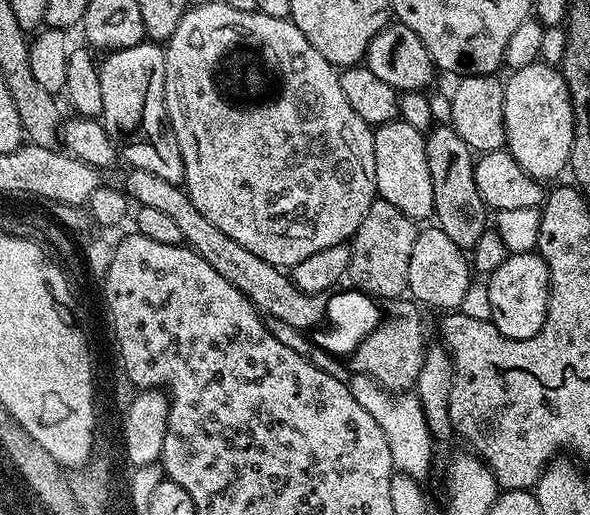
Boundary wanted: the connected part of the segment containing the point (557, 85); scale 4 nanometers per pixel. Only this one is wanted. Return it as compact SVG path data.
M537 61L509 75L504 83L502 101L506 150L516 158L518 165L522 165L526 174L547 181L569 166L574 141L574 113L563 72Z

